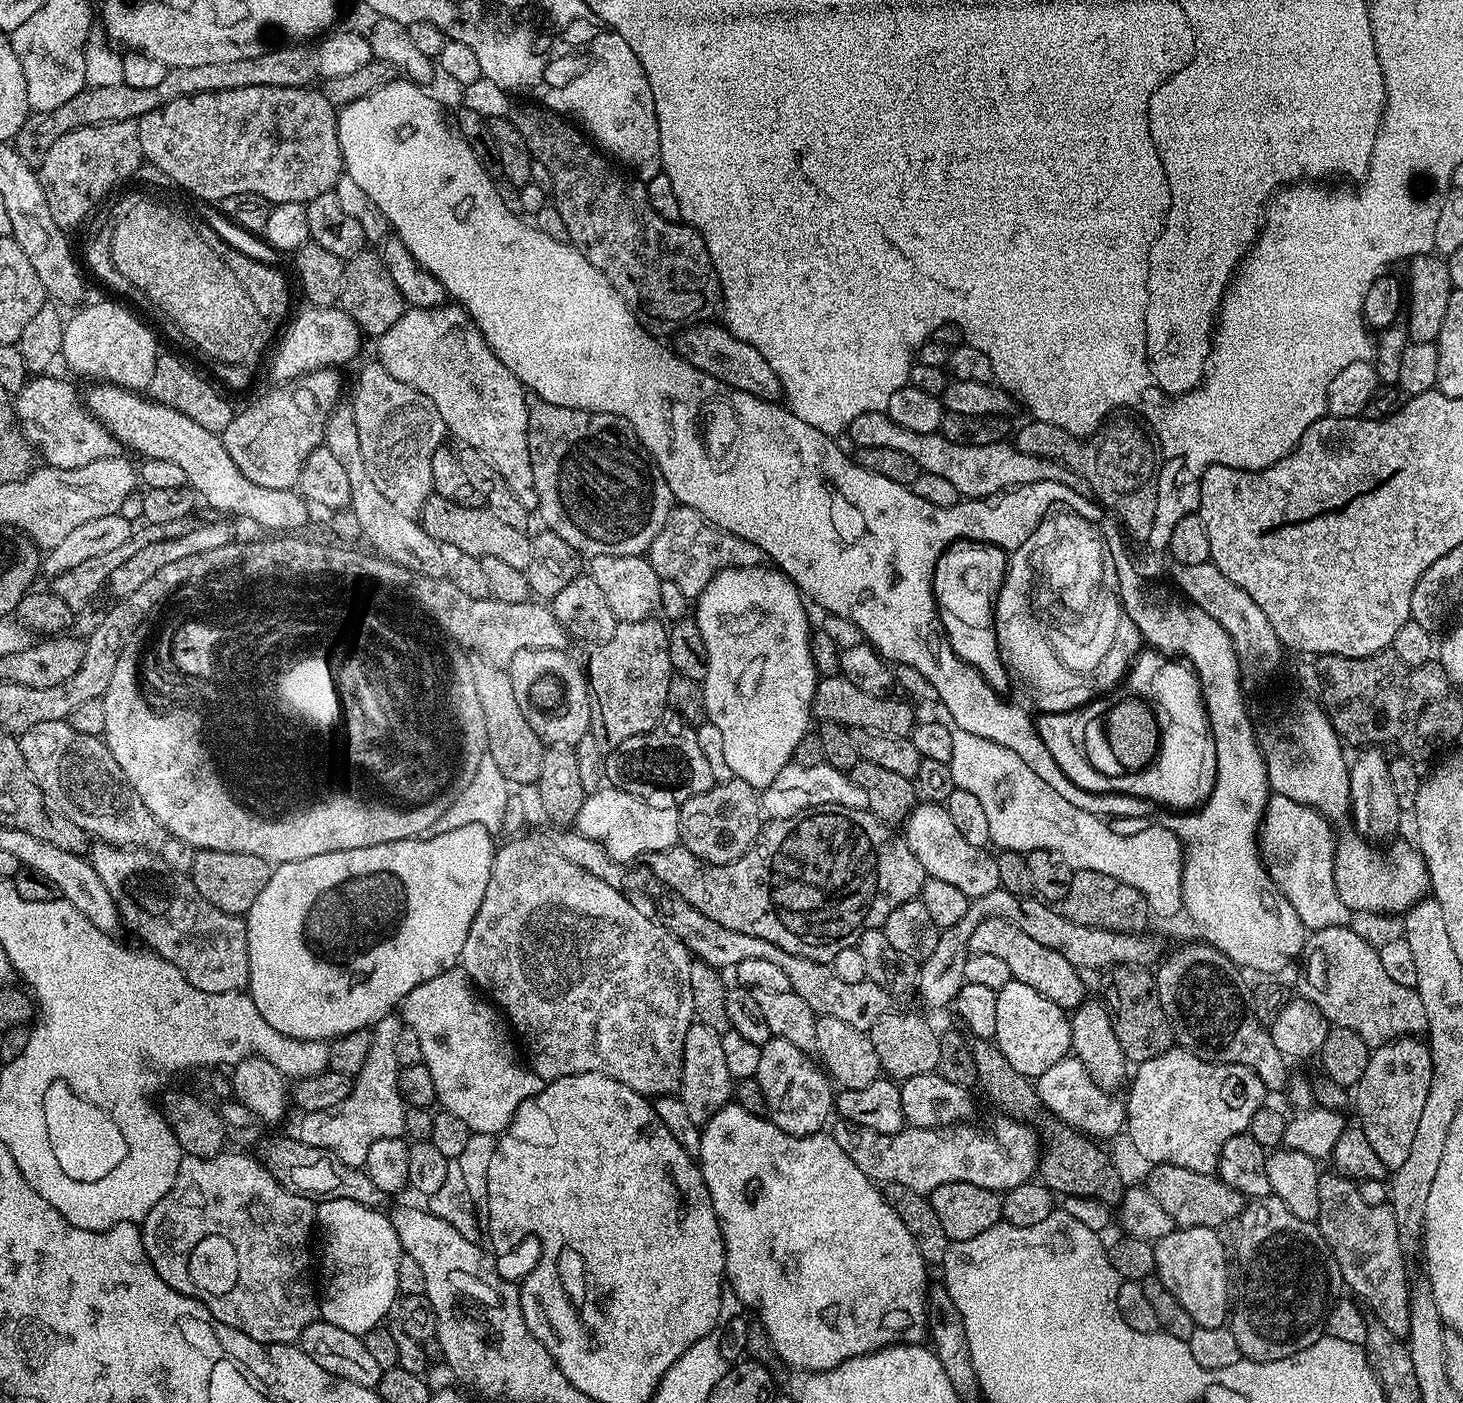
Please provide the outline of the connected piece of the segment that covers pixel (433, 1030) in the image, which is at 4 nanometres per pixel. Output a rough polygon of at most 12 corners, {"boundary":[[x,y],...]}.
{"boundary":[[463,968],[414,986],[439,1107],[507,1132],[546,1082]]}

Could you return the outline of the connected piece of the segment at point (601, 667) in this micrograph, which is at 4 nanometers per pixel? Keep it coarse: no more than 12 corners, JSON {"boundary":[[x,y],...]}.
{"boundary":[[659,619],[617,623],[586,660],[609,745],[665,719],[674,673]]}

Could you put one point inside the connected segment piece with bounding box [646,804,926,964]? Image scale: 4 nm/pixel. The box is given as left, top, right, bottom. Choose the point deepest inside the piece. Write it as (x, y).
(813, 883)

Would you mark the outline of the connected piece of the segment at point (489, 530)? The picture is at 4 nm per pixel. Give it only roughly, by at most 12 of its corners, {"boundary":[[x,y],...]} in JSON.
{"boundary":[[433,494],[418,519],[439,544],[527,572],[532,536],[487,506]]}

